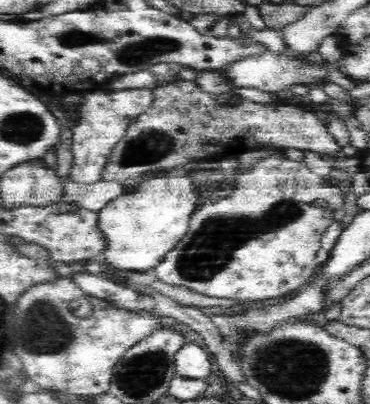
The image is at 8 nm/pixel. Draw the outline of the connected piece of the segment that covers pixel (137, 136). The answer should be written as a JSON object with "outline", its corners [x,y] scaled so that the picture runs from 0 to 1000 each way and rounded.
{"outline":[[[476,200],[422,215],[414,223],[414,238],[405,265],[346,312],[341,334],[314,354],[314,364],[292,384],[292,403],[270,428],[270,446],[359,455],[384,438],[424,431],[427,423],[459,421],[478,408],[508,411],[524,401],[643,391],[703,364],[757,364],[768,371],[795,366],[911,386],[924,381],[908,342],[886,329],[859,282],[819,275],[784,257],[765,257],[754,245],[735,260],[719,260],[686,255],[627,228],[578,235],[546,225],[527,203],[514,200]]]}

